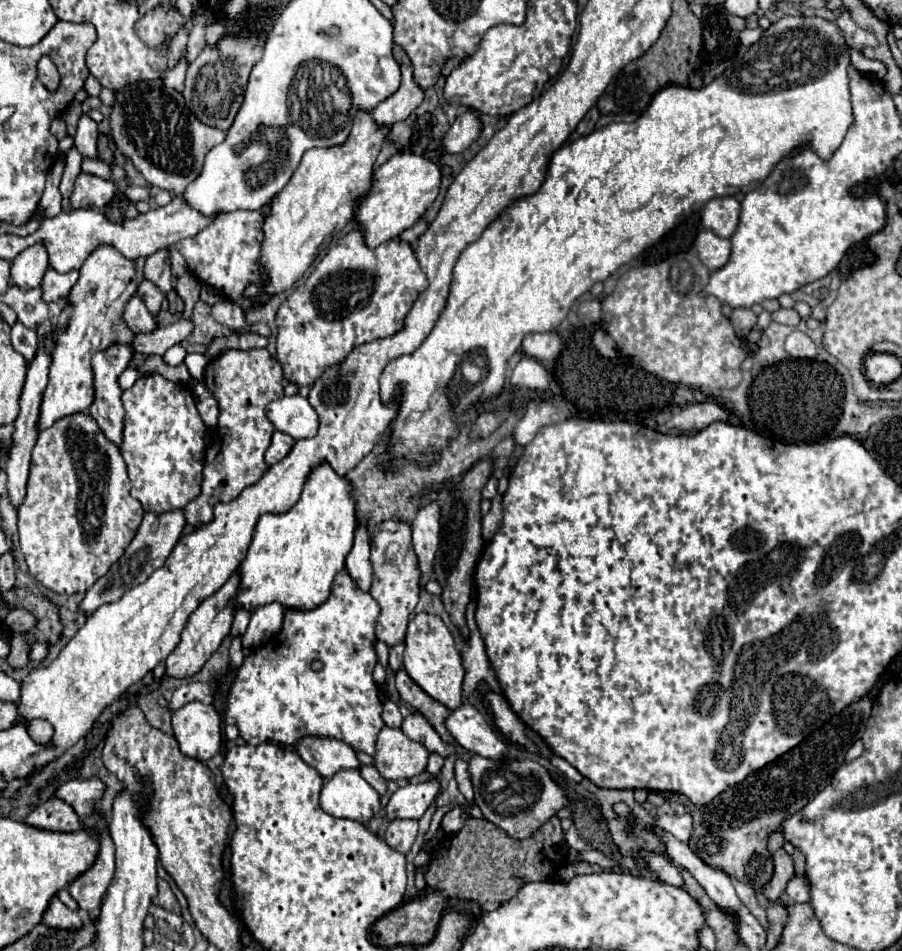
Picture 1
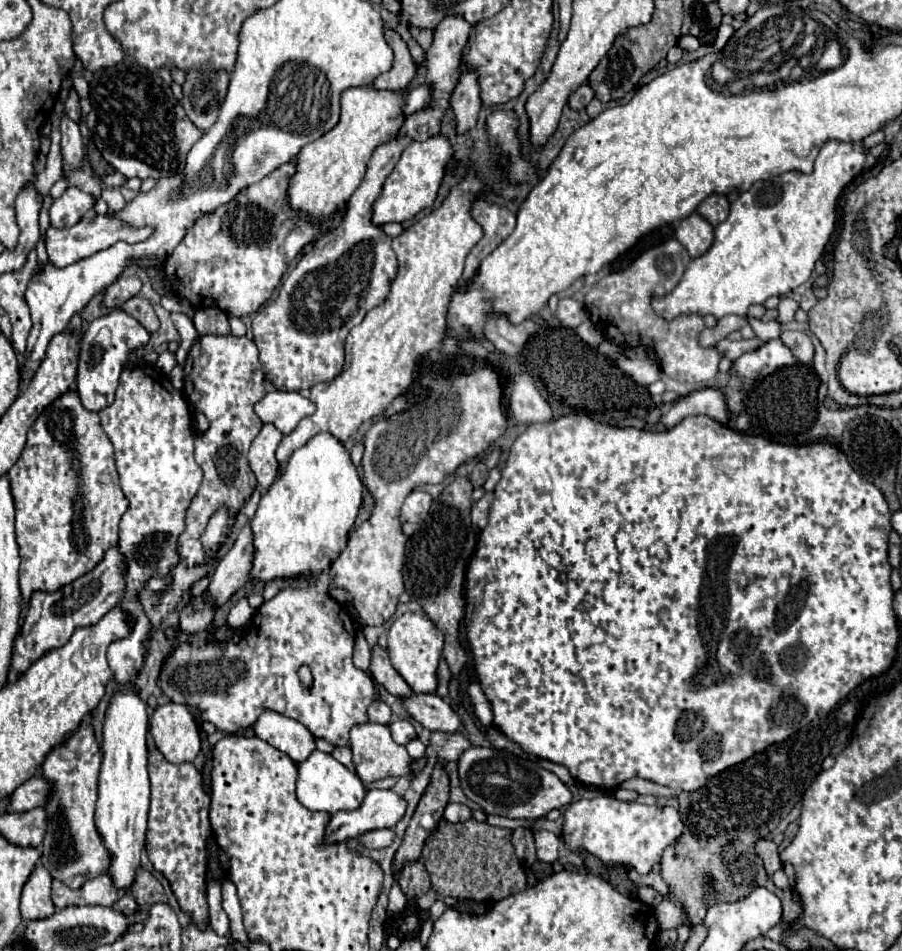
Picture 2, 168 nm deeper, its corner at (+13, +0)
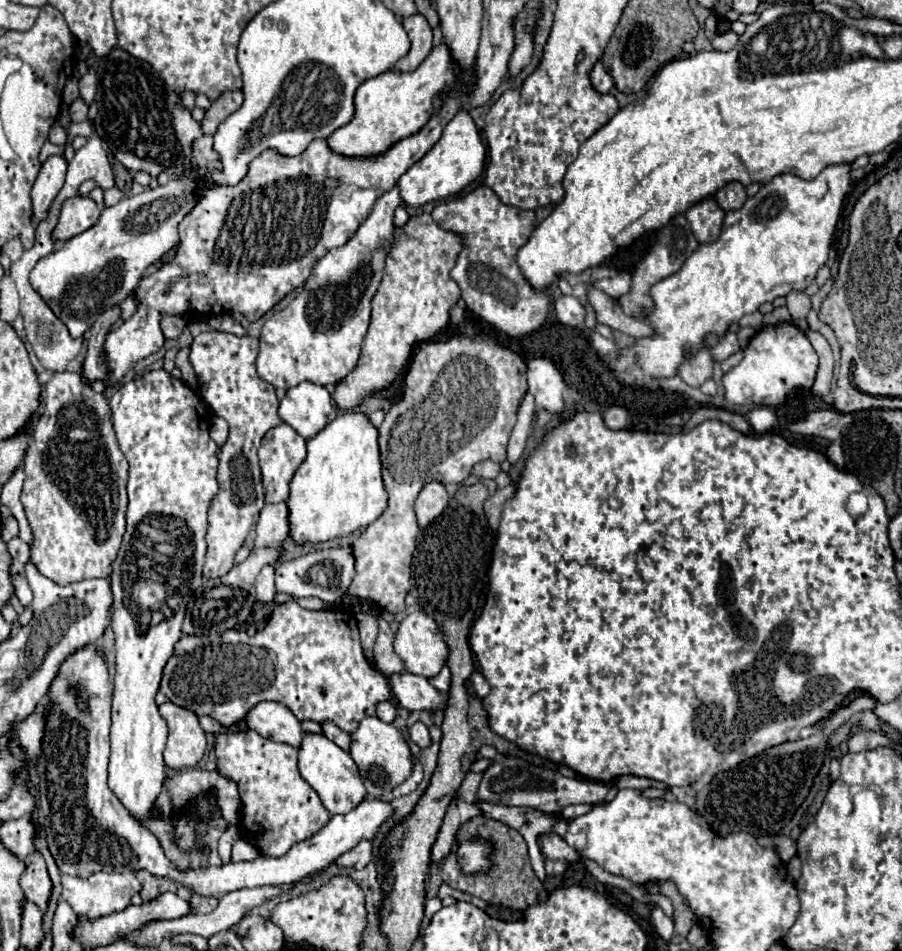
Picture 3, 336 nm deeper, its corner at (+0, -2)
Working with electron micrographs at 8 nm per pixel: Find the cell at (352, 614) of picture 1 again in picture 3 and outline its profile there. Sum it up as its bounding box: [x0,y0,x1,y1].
[160,601,390,733]

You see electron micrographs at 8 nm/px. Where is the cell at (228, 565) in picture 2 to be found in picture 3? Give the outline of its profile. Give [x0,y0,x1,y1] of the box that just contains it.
[254,503,288,549]

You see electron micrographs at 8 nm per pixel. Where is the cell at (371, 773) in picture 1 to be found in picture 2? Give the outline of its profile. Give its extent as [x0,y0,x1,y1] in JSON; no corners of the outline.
[331,747,355,771]

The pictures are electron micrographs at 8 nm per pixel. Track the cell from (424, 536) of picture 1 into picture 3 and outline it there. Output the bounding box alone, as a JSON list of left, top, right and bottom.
[414,481,448,527]

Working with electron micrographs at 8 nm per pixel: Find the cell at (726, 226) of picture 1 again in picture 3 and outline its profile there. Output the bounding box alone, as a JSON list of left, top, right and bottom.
[716,183,746,213]

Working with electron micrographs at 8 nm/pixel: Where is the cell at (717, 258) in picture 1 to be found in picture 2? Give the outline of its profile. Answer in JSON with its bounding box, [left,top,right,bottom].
[675,213,713,257]

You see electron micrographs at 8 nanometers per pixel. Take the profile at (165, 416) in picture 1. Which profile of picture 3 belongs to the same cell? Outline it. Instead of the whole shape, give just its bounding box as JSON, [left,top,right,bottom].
[108,371,218,825]

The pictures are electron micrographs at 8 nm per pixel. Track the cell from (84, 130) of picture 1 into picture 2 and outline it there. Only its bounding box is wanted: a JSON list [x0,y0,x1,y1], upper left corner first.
[65,89,81,121]

